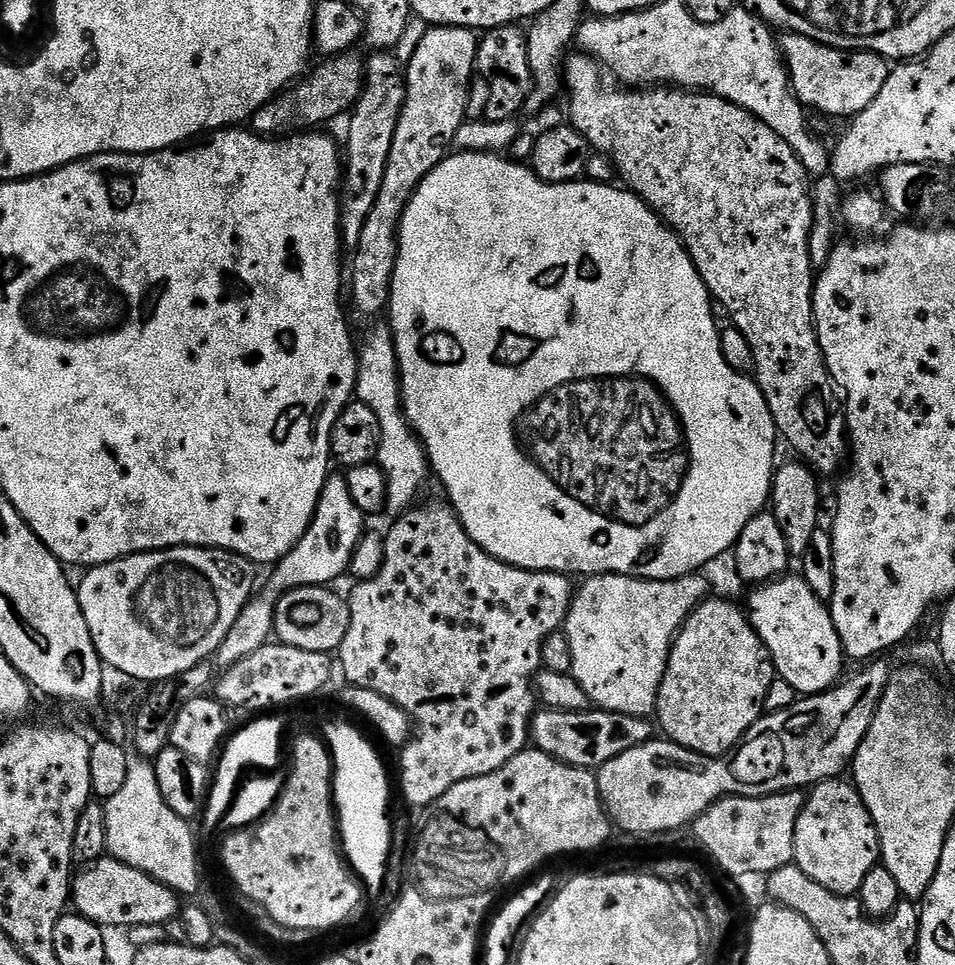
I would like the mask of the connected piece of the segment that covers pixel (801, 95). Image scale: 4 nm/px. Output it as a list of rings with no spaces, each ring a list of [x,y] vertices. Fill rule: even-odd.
[[[797,32],[781,35],[778,40],[792,93],[805,109],[821,112],[824,116],[857,116],[874,98],[878,98],[890,71],[889,61],[876,52],[849,52],[814,42]]]

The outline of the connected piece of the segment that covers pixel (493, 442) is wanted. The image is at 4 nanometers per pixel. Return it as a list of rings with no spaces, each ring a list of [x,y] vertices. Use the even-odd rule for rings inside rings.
[[[462,152],[449,155],[418,186],[412,200],[406,206],[400,223],[400,253],[396,259],[396,272],[392,276],[392,294],[388,297],[387,311],[392,312],[390,327],[392,337],[396,339],[396,357],[400,367],[400,397],[404,400],[404,417],[408,425],[416,431],[416,437],[424,446],[428,455],[431,471],[440,479],[444,487],[443,495],[452,505],[456,516],[462,522],[466,534],[482,550],[486,550],[503,564],[512,564],[515,568],[528,568],[532,572],[563,572],[573,577],[587,578],[615,574],[617,576],[635,576],[637,580],[673,580],[699,573],[711,560],[719,558],[723,552],[731,553],[736,539],[746,530],[746,522],[765,511],[772,494],[772,474],[778,467],[776,460],[776,423],[768,409],[766,398],[751,375],[735,372],[722,358],[720,349],[721,329],[716,328],[712,317],[714,301],[698,274],[690,254],[684,249],[680,237],[663,223],[655,210],[642,197],[629,192],[627,187],[616,188],[612,184],[594,184],[591,182],[573,182],[570,184],[547,184],[539,180],[527,163],[509,160],[494,152]]]

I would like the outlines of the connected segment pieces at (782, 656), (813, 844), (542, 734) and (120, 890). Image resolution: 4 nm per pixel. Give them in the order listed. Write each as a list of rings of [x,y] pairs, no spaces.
[[[785,574],[769,580],[767,584],[753,587],[749,592],[752,593],[748,596],[748,604],[746,603],[748,621],[762,638],[766,650],[770,650],[777,677],[790,682],[790,686],[794,686],[794,690],[801,697],[816,696],[834,688],[845,675],[846,657],[842,642],[838,638],[838,630],[834,626],[831,607],[820,600],[818,594],[810,590],[810,586],[806,586],[803,576],[799,574]]]
[[[824,780],[807,793],[804,809],[802,814],[798,814],[798,826],[794,830],[794,863],[811,880],[818,882],[818,886],[826,886],[826,890],[839,896],[855,897],[860,891],[862,881],[866,879],[866,874],[870,874],[870,870],[874,870],[881,863],[880,839],[874,826],[874,818],[870,818],[870,810],[866,810],[855,783],[845,780]]]
[[[553,708],[537,711],[532,718],[530,740],[540,751],[550,754],[554,759],[575,768],[599,770],[610,758],[618,758],[618,754],[626,754],[626,750],[634,750],[638,746],[647,744],[654,736],[654,724],[651,719],[617,712],[602,712],[599,710],[585,710],[583,712],[555,712]]]
[[[105,858],[95,860],[81,872],[84,873],[81,876],[79,873],[72,881],[70,900],[74,908],[76,904],[75,911],[79,915],[90,918],[95,924],[126,928],[164,925],[181,915],[181,897],[171,888],[142,874],[142,870],[134,870],[134,866]]]

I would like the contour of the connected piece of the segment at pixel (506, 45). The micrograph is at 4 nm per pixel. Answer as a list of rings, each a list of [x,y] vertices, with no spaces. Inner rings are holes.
[[[503,24],[497,28],[489,28],[479,37],[476,45],[476,72],[484,75],[488,83],[488,101],[484,104],[483,119],[502,122],[519,117],[519,112],[525,111],[528,95],[532,89],[530,74],[530,58],[526,58],[526,32],[523,27],[514,24]]]

